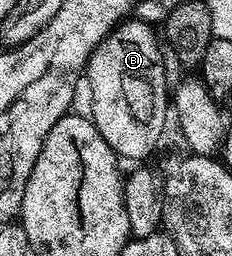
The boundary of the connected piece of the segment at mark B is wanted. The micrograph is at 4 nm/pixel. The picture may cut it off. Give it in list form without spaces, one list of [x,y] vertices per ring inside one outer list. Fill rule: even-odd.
[[[125,20],[112,33],[107,34],[96,51],[88,57],[86,82],[88,78],[88,90],[92,93],[90,117],[106,144],[110,144],[110,148],[121,159],[147,159],[144,157],[159,144],[164,134],[164,125],[170,122],[170,89],[163,72],[161,49],[157,31],[151,25],[137,20]]]

